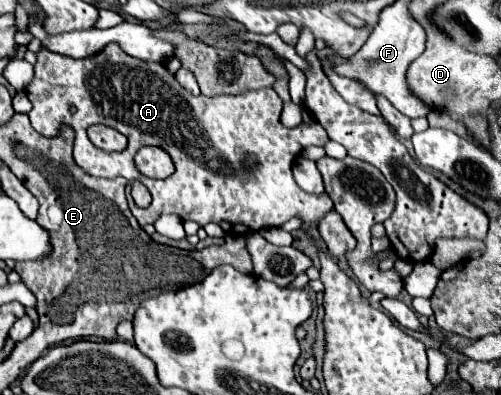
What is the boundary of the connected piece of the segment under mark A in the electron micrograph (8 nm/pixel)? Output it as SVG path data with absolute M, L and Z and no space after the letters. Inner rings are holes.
M108 44L108 46L106 46L104 50L100 50L98 54L88 56L88 58L80 58L80 60L74 60L74 58L70 58L70 56L64 56L64 54L50 52L48 48L42 46L40 52L38 52L38 62L34 64L34 72L36 72L36 76L34 76L34 80L32 80L32 82L28 84L28 88L26 88L26 96L28 96L28 100L32 102L32 110L28 112L32 128L34 128L36 132L40 132L42 136L56 136L56 134L58 134L58 126L60 126L60 124L68 124L68 126L72 126L74 132L76 132L76 140L74 140L74 160L76 160L76 164L78 164L82 170L86 170L86 172L88 172L90 176L94 176L94 178L118 178L118 176L122 176L122 178L126 178L126 180L134 180L134 178L142 180L144 186L146 186L146 188L150 190L150 194L152 194L152 204L150 204L148 208L138 208L138 206L134 204L132 196L130 196L130 188L126 188L126 196L128 196L130 210L132 210L132 214L136 216L136 220L138 220L142 226L154 224L162 214L174 214L174 216L178 216L178 218L182 218L182 220L192 220L192 222L196 222L196 224L200 224L200 226L206 226L208 222L216 222L216 224L222 226L224 232L230 232L230 230L232 230L232 234L246 234L246 232L258 232L258 230L268 228L268 226L280 226L280 224L288 222L290 218L296 218L296 216L298 216L304 226L308 226L310 230L314 230L314 228L318 228L318 224L320 224L320 220L324 218L324 214L328 214L328 212L334 208L334 206L332 206L332 200L328 198L326 192L324 192L324 194L308 194L308 192L304 192L304 190L294 182L294 176L292 176L292 162L294 162L294 158L302 152L304 146L324 146L326 140L328 140L326 130L324 130L318 122L314 122L312 126L310 126L310 124L300 124L300 126L296 126L296 128L284 128L284 126L280 124L282 100L278 98L278 94L276 94L272 88L248 92L248 94L242 94L242 96L192 96L190 92L186 92L186 90L176 82L176 78L174 78L172 74L168 74L168 70L166 70L164 64L152 64L152 62L144 62L144 60L132 58L132 56L128 56L118 44ZM70 104L76 106L76 112L70 112L70 108L66 108L66 106L70 106ZM92 124L108 124L110 128L116 128L118 132L122 132L122 134L128 138L128 148L122 150L122 152L110 152L110 154L108 154L108 152L98 152L98 148L96 148L96 146L88 140L88 136L86 136L86 130L88 130L88 126L92 126ZM142 146L160 146L160 148L164 148L164 150L172 156L174 166L176 166L176 172L174 172L172 176L164 178L164 180L156 180L156 178L148 178L148 176L140 174L140 170L138 170L136 164L134 164L134 156L136 156L136 152L138 152Z

